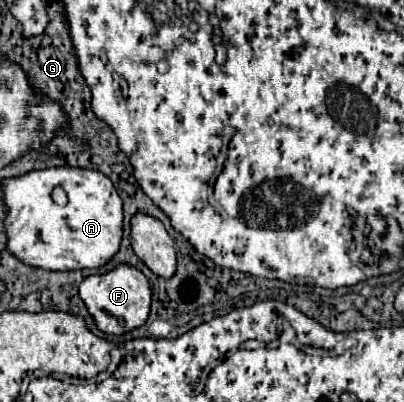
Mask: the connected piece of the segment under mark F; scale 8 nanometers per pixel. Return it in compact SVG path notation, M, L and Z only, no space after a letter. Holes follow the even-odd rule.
M121 264L113 268L107 274L101 276L87 276L81 286L79 286L79 296L85 302L89 314L93 316L97 328L105 334L117 334L121 336L123 332L131 332L139 326L143 326L149 318L149 304L151 304L151 288L143 272L129 264ZM117 320L125 320L125 328L119 328Z

